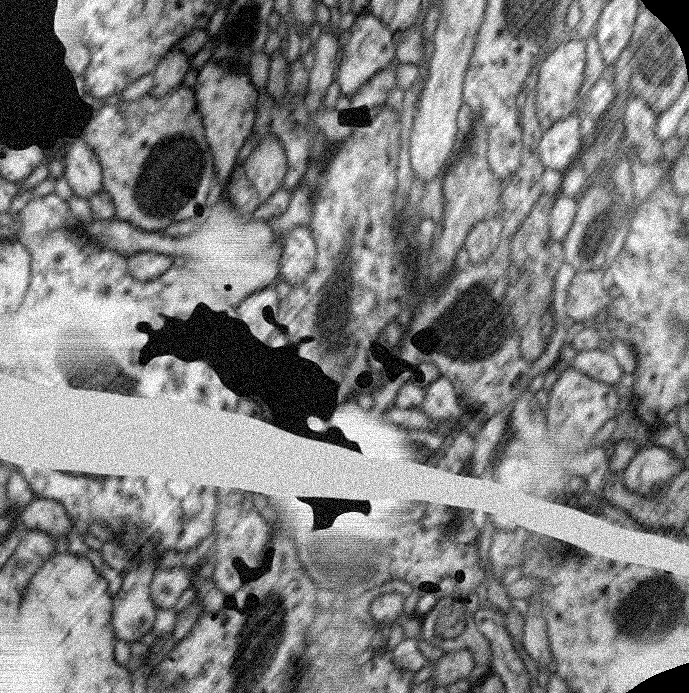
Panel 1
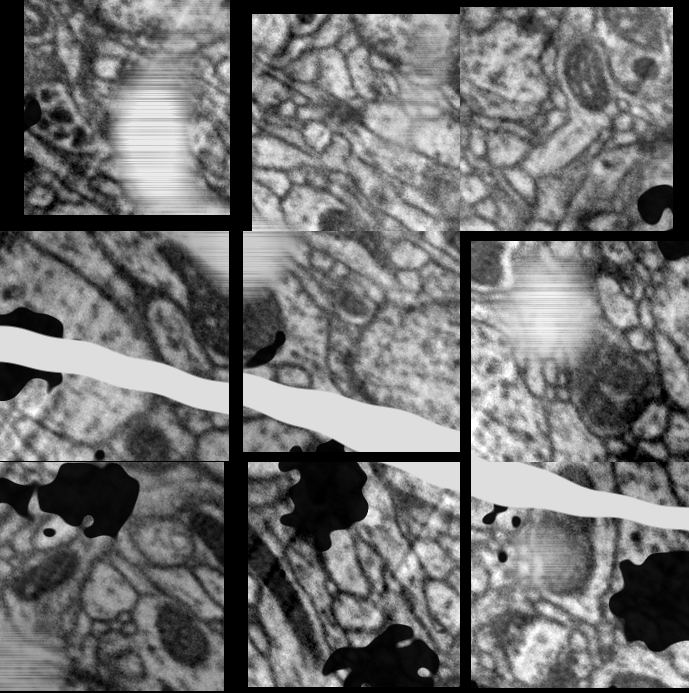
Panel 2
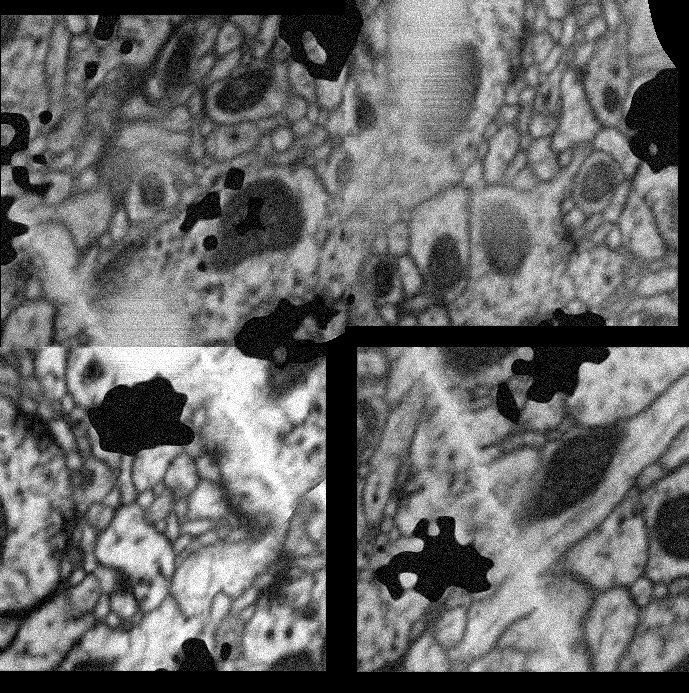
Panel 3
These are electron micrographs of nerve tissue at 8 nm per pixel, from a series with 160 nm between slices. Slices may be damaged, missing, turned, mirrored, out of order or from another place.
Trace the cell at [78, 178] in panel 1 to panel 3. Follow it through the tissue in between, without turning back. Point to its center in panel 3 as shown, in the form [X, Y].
[449, 630]

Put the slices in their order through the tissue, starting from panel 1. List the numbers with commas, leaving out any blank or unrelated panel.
1, 3, 2

